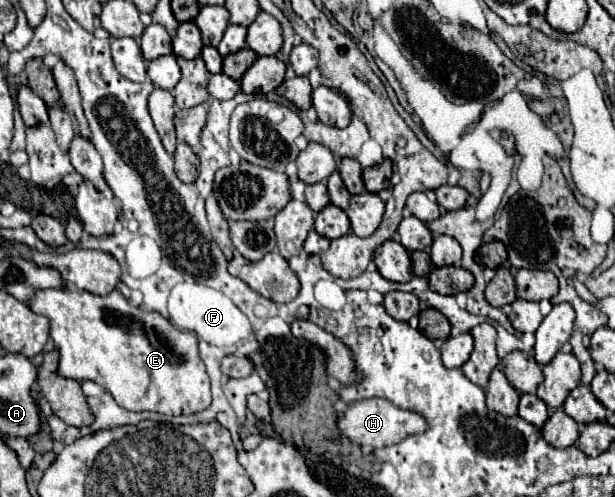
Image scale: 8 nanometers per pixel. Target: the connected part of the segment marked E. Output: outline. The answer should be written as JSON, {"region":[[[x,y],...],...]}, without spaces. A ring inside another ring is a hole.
{"region":[[[41,289],[31,299],[29,307],[47,317],[51,325],[51,339],[61,353],[59,375],[77,381],[95,381],[107,389],[117,403],[129,411],[157,411],[165,415],[187,415],[207,409],[211,405],[209,377],[205,363],[199,357],[195,333],[177,329],[169,319],[145,307],[135,307],[119,291],[109,295],[93,295],[79,289]]]}

